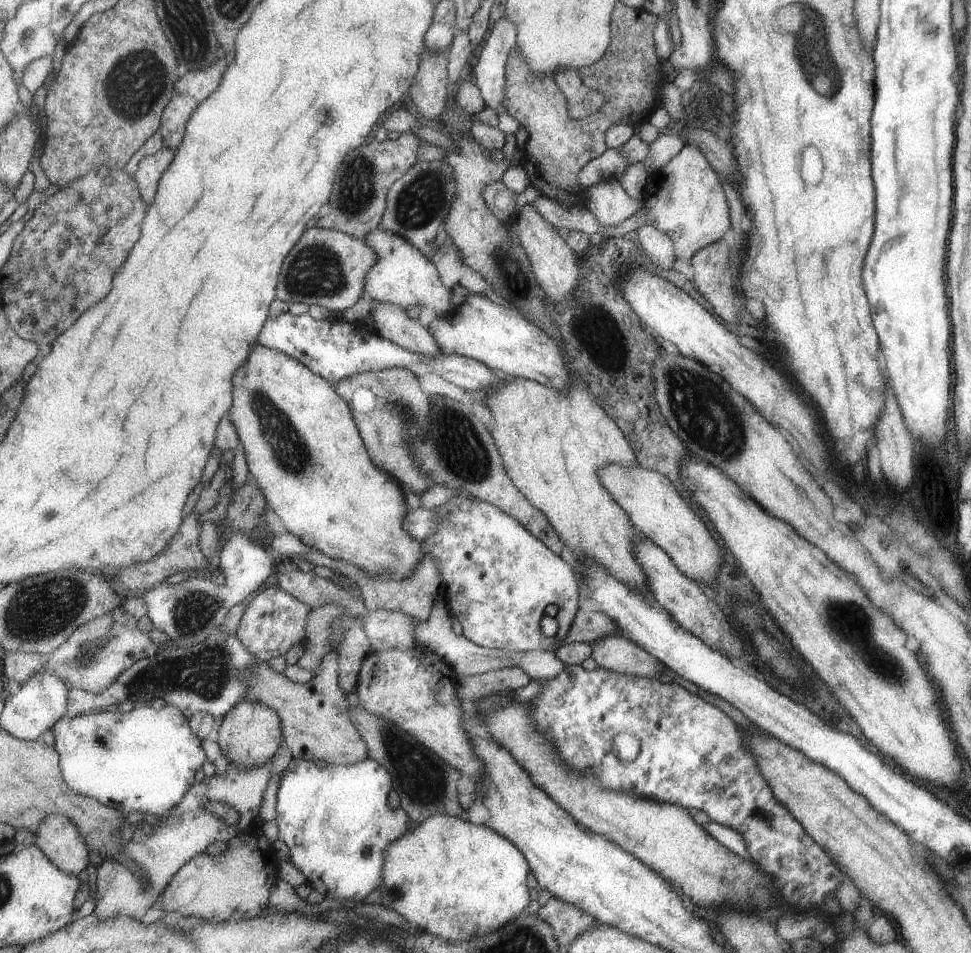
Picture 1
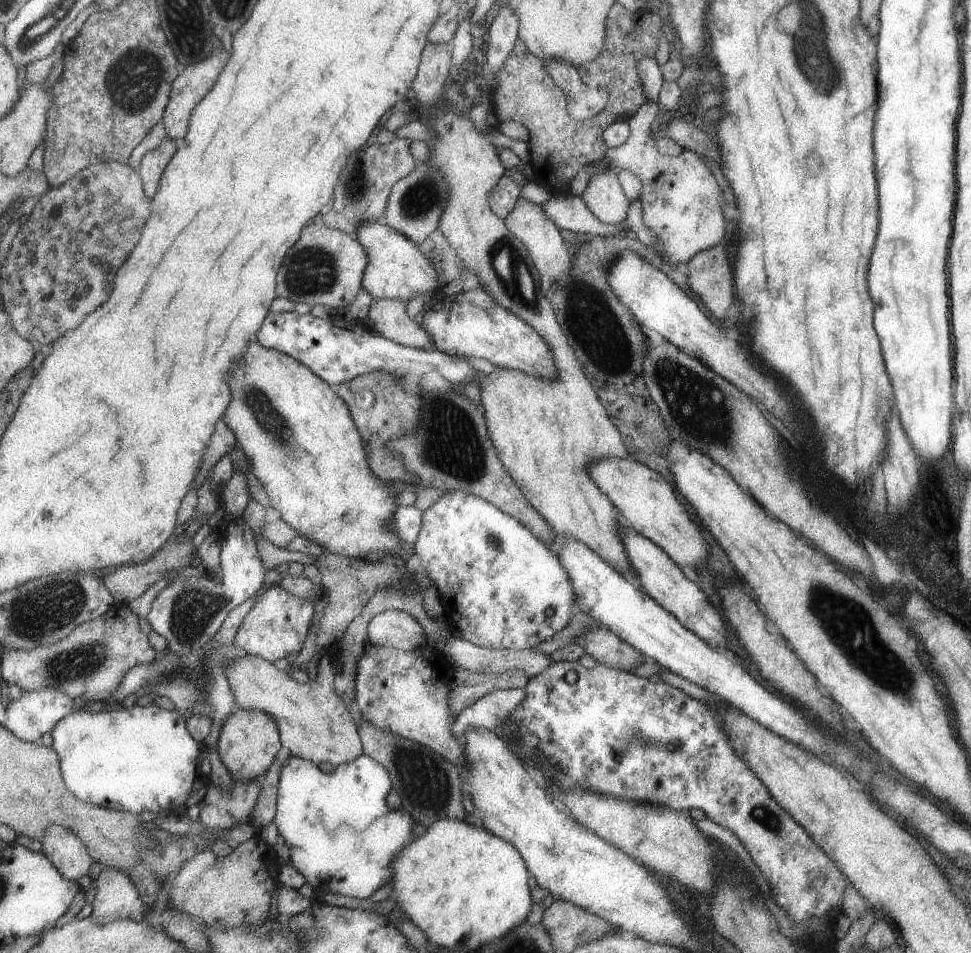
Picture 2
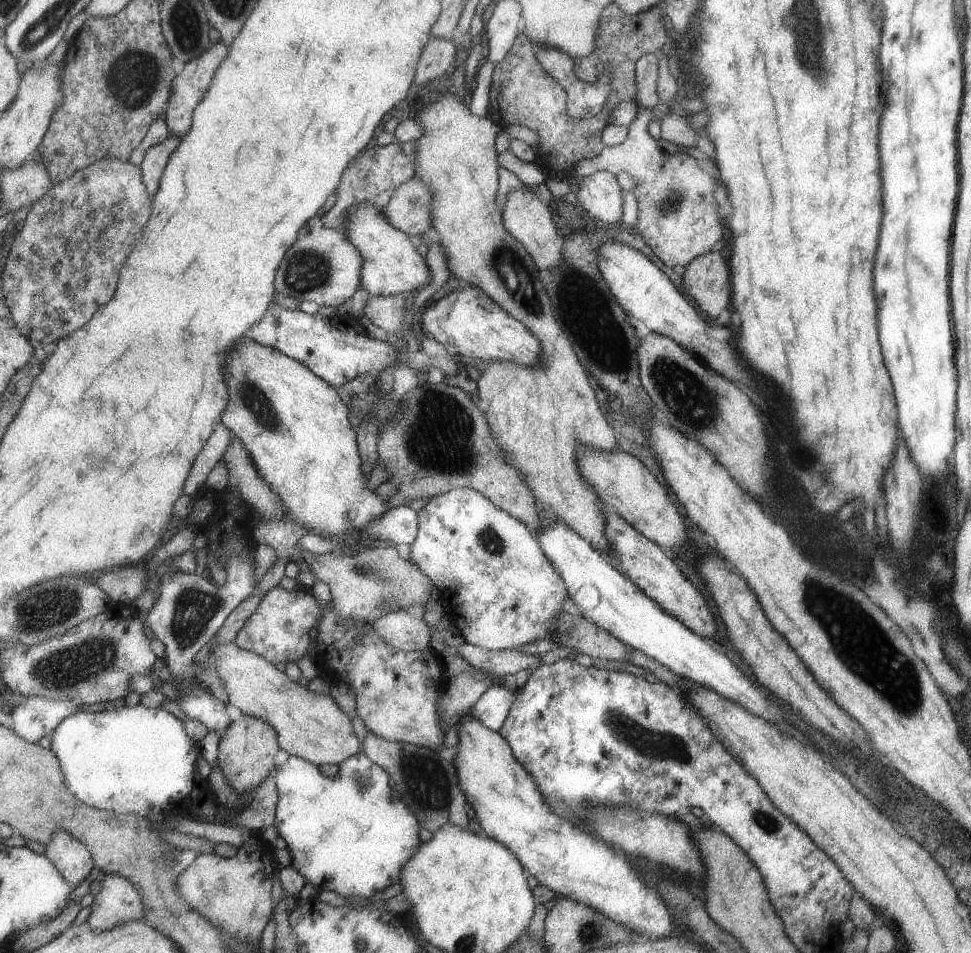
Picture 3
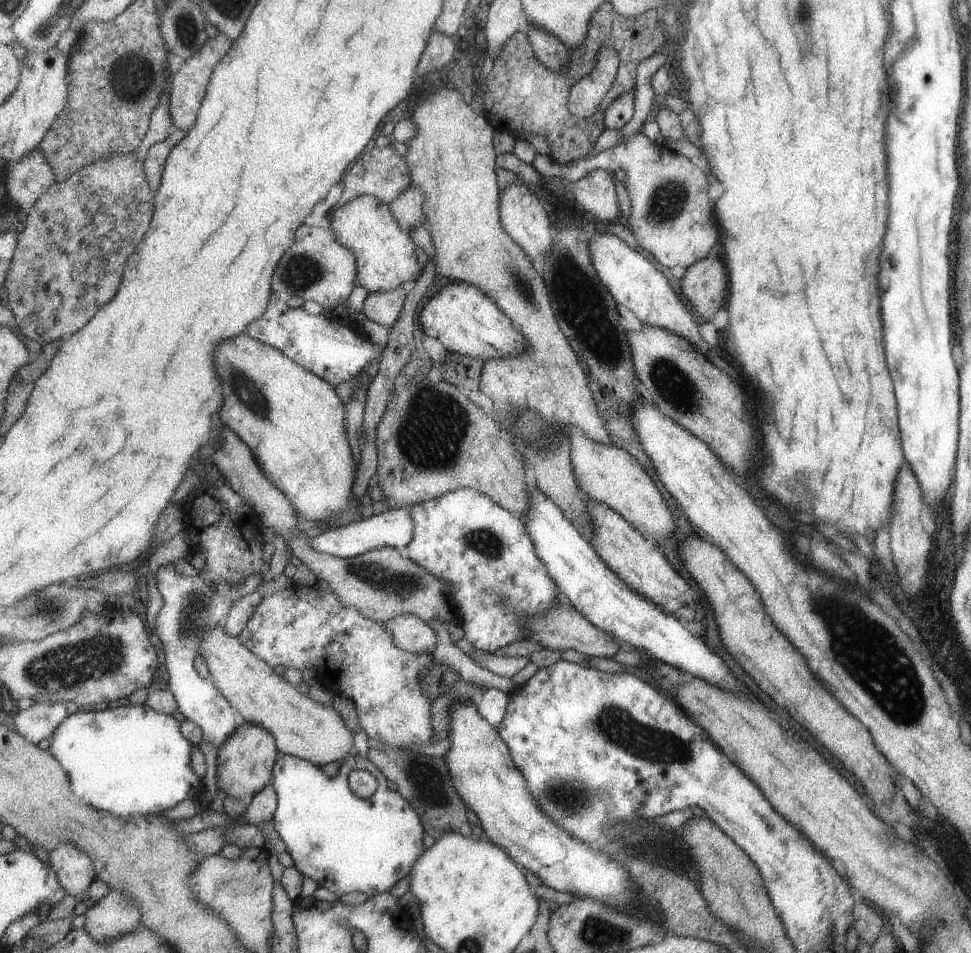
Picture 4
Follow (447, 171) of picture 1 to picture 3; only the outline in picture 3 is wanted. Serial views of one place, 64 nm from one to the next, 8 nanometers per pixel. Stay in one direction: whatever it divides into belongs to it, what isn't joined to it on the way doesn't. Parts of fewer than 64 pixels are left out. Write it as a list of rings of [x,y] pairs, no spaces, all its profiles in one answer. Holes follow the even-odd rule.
[[[419,172],[401,184],[385,208],[389,222],[415,240],[425,240],[425,232],[435,222],[435,188],[419,178]]]

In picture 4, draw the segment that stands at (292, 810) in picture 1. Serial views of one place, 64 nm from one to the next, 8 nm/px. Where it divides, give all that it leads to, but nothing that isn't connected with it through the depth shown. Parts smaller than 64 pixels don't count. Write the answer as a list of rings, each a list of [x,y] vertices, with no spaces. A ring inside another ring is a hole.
[[[357,752],[351,754],[341,764],[341,772],[335,778],[329,778],[319,764],[313,764],[309,760],[297,758],[297,756],[285,756],[283,760],[277,760],[275,766],[275,778],[273,786],[279,794],[279,808],[275,812],[275,830],[283,838],[287,852],[291,854],[295,866],[311,878],[319,888],[331,890],[335,896],[351,894],[351,892],[363,892],[369,898],[377,898],[381,894],[389,894],[389,890],[405,876],[411,874],[413,864],[425,854],[423,844],[423,824],[415,810],[415,806],[395,790],[389,776],[369,758],[359,756]],[[353,770],[367,770],[377,778],[377,790],[369,798],[357,796],[349,786],[349,774]]]

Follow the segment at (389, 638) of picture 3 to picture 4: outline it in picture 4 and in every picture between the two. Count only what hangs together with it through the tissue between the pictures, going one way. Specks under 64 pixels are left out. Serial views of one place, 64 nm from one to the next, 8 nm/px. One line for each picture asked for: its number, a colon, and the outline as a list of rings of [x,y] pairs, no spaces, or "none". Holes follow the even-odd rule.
4: [[[401,614],[385,622],[385,626],[391,630],[395,644],[409,654],[433,654],[439,648],[439,634],[435,628],[415,614]]]

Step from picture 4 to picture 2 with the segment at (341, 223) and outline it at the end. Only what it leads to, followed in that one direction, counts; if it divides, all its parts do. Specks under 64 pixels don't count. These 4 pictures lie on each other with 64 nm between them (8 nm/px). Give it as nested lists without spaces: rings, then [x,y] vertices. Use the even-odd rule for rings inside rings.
[[[383,222],[367,224],[367,228],[361,230],[357,240],[369,250],[371,254],[371,264],[365,272],[365,282],[363,288],[373,300],[401,300],[409,304],[417,296],[429,296],[429,300],[439,300],[441,292],[441,282],[435,270],[435,264],[431,256],[417,246],[415,240],[411,240],[407,234],[385,226]]]

